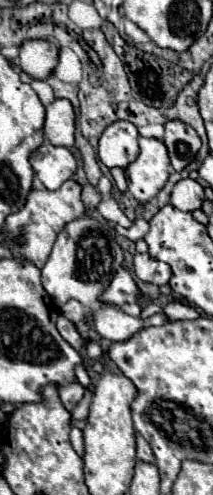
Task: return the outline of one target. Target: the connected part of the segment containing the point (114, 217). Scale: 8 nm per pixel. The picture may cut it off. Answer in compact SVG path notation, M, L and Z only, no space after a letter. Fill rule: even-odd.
M111 196L101 199L98 205L98 211L106 220L116 221L116 223L120 223L126 229L132 225L132 221L120 211L118 203Z

